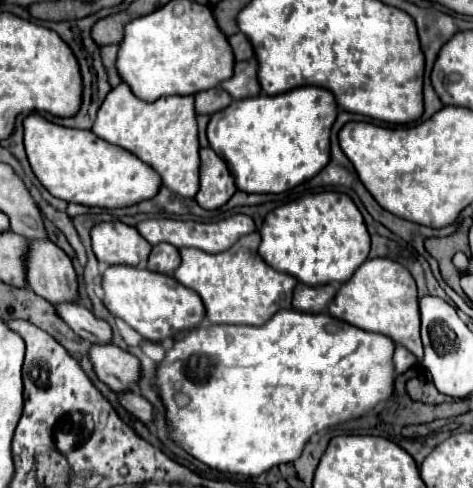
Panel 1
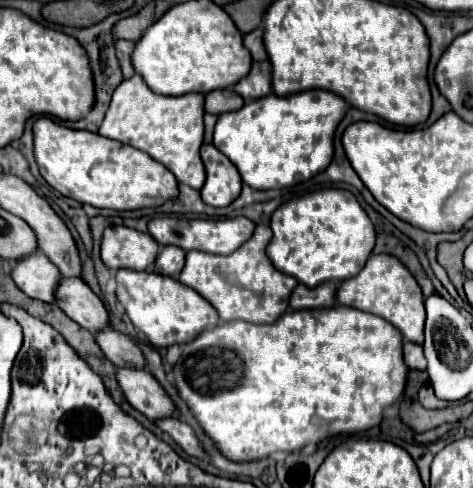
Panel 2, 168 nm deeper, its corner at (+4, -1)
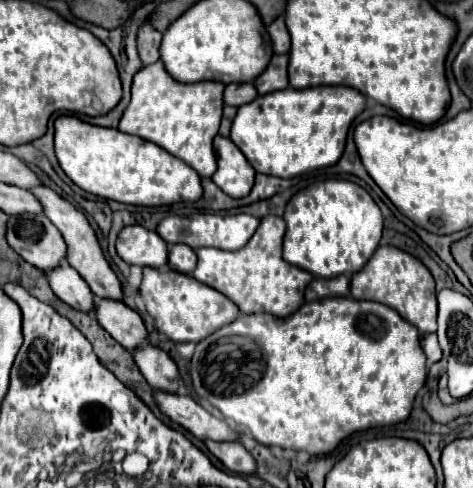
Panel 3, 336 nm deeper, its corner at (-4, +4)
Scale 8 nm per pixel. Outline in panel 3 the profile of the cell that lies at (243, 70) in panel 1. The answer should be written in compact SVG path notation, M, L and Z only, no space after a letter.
M274 55L268 69L254 81L260 95L288 87L288 55Z

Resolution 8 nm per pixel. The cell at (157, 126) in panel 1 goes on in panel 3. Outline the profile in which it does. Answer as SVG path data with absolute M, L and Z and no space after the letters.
M156 61L134 75L132 101L122 115L118 129L160 145L174 157L186 161L200 177L212 177L216 171L212 139L216 137L222 119L224 87L226 85L220 85L218 81L184 85L168 75L162 61Z

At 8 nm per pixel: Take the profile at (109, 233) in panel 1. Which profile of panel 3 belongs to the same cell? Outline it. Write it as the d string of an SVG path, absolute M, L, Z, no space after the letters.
M142 225L124 227L118 235L116 251L128 265L160 269L168 261L168 245L164 239Z

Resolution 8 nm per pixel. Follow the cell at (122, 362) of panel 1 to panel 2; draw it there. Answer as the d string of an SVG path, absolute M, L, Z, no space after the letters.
M116 368L116 380L124 398L146 418L164 418L174 414L174 404L158 380L138 368Z

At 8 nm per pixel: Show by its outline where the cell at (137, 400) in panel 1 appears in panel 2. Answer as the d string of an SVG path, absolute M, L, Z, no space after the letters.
M160 418L160 420L156 420L156 426L158 426L162 432L170 434L170 438L172 438L186 454L196 456L196 458L204 458L204 452L200 450L200 444L198 444L198 438L194 436L194 430L192 430L188 424L180 422L178 418Z

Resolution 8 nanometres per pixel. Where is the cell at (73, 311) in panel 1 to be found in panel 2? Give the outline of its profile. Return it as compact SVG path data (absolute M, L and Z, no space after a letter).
M106 328L94 332L96 344L104 352L104 356L114 364L114 366L128 366L128 368L144 368L144 358L140 348L124 334Z

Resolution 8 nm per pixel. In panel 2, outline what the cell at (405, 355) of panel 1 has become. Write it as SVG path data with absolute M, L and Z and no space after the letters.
M404 342L404 362L406 362L408 368L426 370L422 346L420 344L414 344L414 342Z

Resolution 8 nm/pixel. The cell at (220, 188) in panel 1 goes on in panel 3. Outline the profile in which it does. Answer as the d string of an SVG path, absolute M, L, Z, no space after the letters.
M220 135L214 137L214 151L218 157L218 169L212 175L212 181L230 197L246 197L256 177L248 159L228 137Z

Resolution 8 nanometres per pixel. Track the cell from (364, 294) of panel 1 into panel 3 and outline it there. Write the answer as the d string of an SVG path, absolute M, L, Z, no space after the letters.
M392 245L378 247L374 255L368 259L368 263L352 275L352 297L354 299L368 299L384 303L400 313L410 325L414 325L420 333L432 333L436 331L436 291L434 291L434 279L426 265L412 257L406 251L400 251Z

